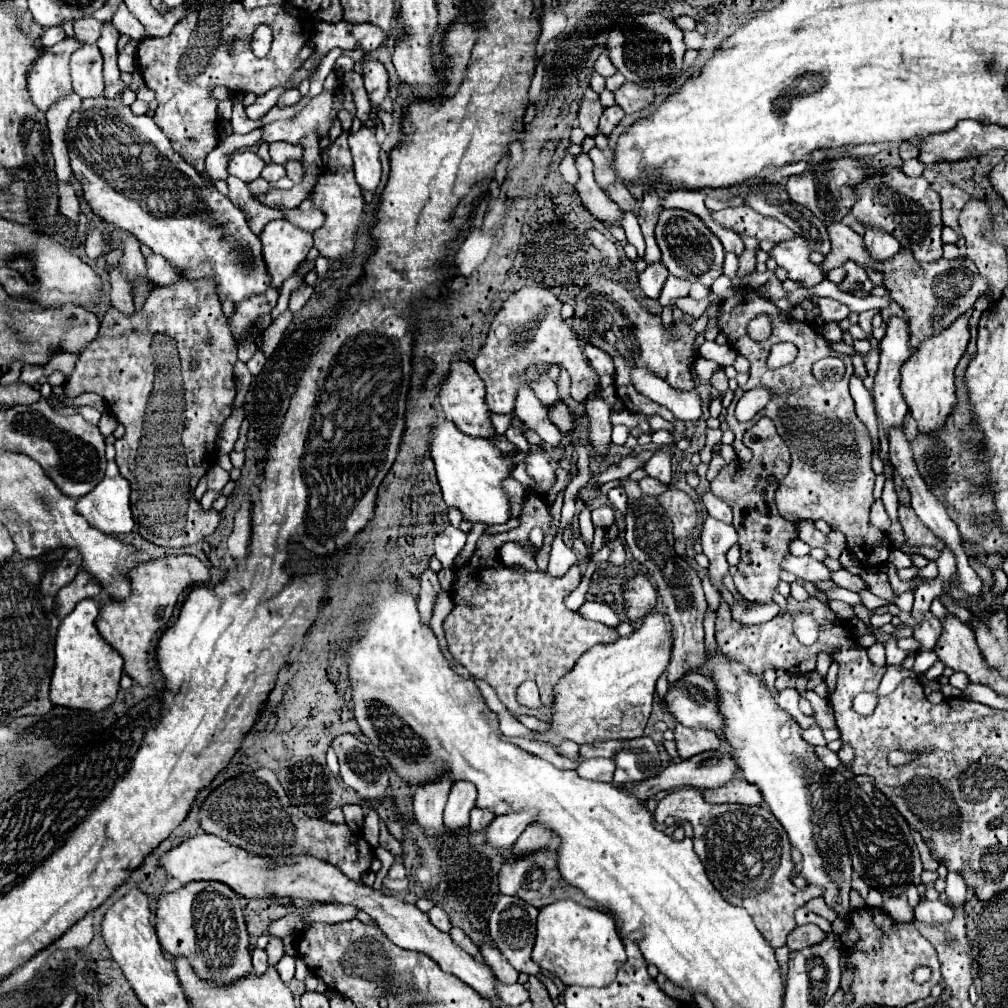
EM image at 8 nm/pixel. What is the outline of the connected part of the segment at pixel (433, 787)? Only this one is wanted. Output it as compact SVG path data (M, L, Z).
M440 776L434 782L426 782L424 786L418 786L414 792L416 820L430 834L442 826L442 812L446 806L450 786L452 786L450 778Z

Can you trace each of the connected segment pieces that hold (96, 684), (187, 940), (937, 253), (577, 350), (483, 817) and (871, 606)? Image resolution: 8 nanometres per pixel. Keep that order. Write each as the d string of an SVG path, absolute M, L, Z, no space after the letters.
M82 600L74 612L62 618L56 636L56 666L50 686L50 700L54 706L102 712L116 700L122 678L122 656L100 636L94 624L98 612L98 602Z
M212 882L186 884L182 890L164 894L156 908L156 932L162 948L172 958L186 958L198 978L216 984L234 984L252 972L248 932L240 900L232 888Z
M888 168L882 176L874 176L856 186L858 200L852 214L866 224L880 226L898 238L902 248L914 252L918 262L936 262L942 258L942 220L940 220L940 196L922 176L908 178L902 170Z
M524 286L518 292L510 294L502 306L516 308L516 330L512 332L512 336L506 334L502 338L494 332L488 334L484 348L478 352L478 356L474 360L474 368L486 384L486 404L490 406L490 410L496 414L508 414L508 412L516 410L518 380L522 380L524 384L530 386L530 390L536 394L536 398L542 402L542 406L548 408L548 406L560 402L562 396L558 394L558 380L552 380L548 376L548 370L538 380L530 380L526 376L526 370L530 366L538 366L538 364L546 364L548 368L550 366L564 368L572 378L570 398L574 398L576 402L584 402L588 398L588 394L598 386L600 380L598 380L598 374L594 372L594 368L590 366L588 358L584 356L582 344L580 344L576 332L560 316L562 302L544 286Z
M478 806L472 808L472 818L470 818L470 828L472 830L482 830L484 826L488 826L494 820L494 814L490 810L480 810Z
M870 590L860 592L860 598L862 598L862 604L864 604L868 610L876 610L876 608L880 608L880 606L890 604L890 602L888 602L888 600L884 600L884 598L874 596Z

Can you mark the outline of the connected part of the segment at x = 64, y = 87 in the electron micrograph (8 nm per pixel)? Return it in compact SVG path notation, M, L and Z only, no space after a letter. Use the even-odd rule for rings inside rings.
M64 38L52 48L46 48L44 56L32 66L28 74L28 92L40 110L48 110L60 96L72 90L68 62L72 52L80 46L76 38Z

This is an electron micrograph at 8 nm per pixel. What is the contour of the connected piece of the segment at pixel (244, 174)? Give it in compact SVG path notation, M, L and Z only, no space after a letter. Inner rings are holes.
M250 150L234 152L230 162L228 162L228 174L244 180L246 184L256 180L262 170L264 170L262 158L256 152L250 152Z

